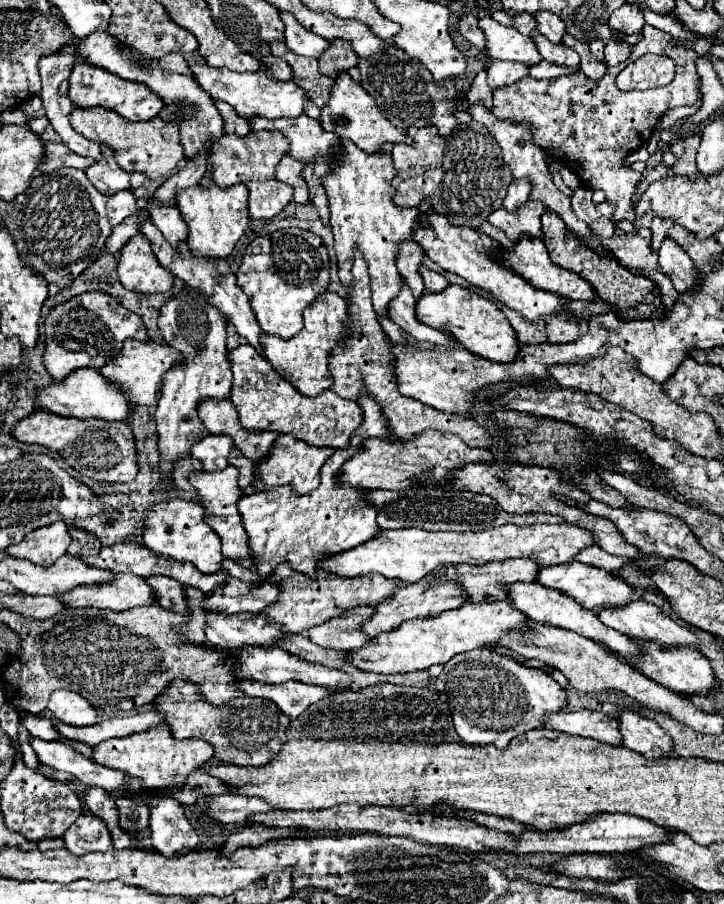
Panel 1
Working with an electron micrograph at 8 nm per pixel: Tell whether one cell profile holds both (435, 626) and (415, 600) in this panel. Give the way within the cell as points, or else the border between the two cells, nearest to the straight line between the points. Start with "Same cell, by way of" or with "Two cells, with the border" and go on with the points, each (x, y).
Two cells, with the border (371, 638), (388, 631), (395, 631), (402, 623), (414, 619), (427, 619), (441, 615), (444, 611), (459, 609), (465, 603)

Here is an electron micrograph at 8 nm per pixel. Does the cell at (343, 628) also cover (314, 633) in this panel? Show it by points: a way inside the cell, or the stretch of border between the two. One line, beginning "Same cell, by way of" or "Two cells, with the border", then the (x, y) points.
Same cell, by way of (328, 631)

